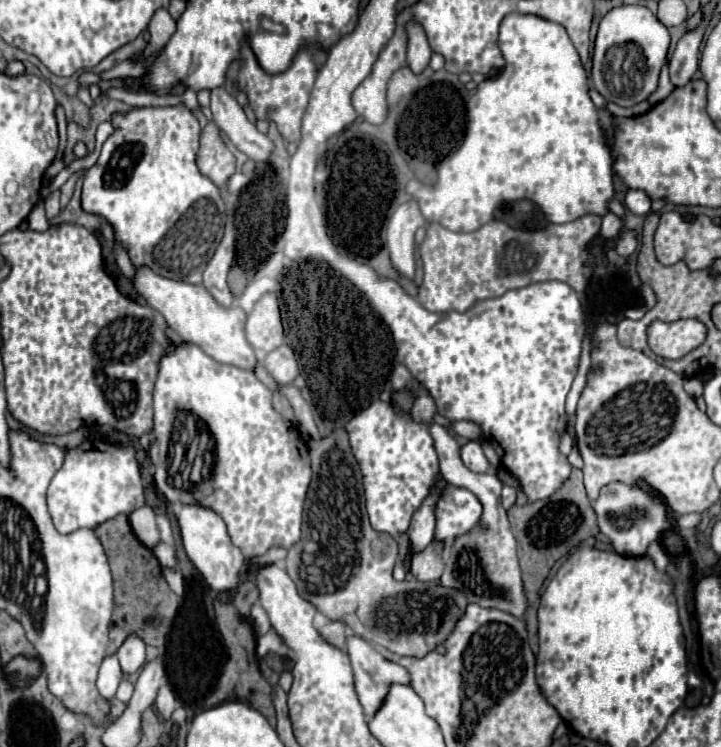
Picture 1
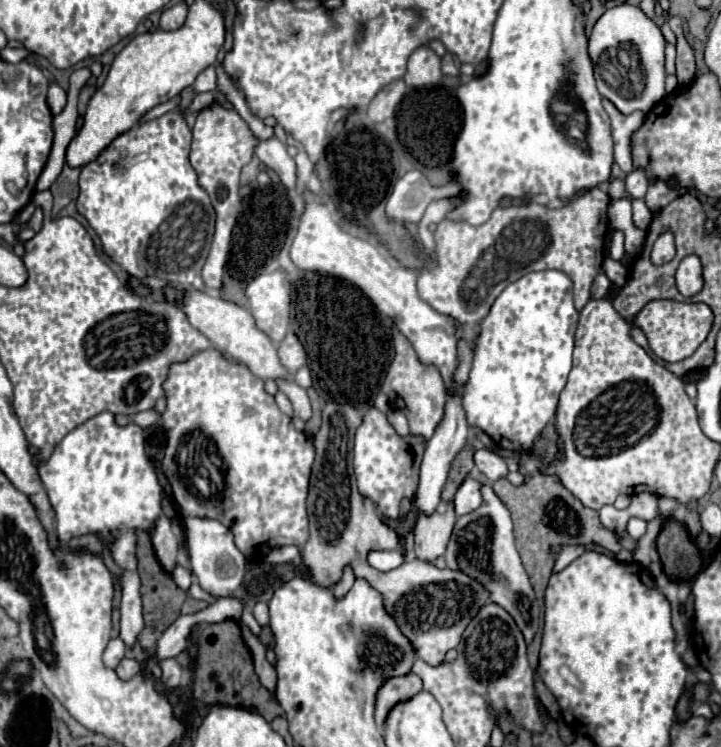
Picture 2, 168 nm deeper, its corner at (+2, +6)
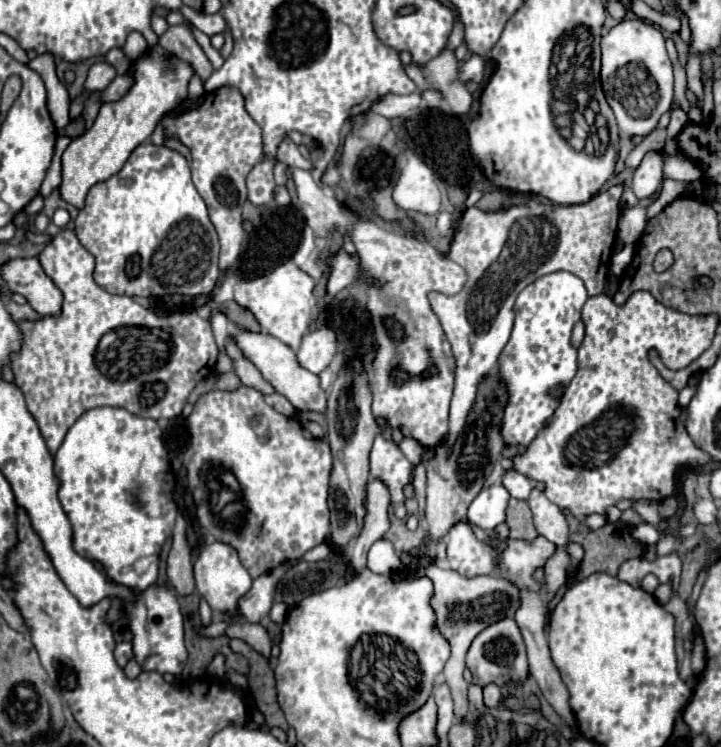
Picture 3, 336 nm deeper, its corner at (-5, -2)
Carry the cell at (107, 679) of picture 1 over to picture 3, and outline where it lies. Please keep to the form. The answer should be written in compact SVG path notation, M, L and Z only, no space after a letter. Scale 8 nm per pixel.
M118 643L118 645L116 645L116 649L114 649L114 659L116 659L116 663L118 663L120 667L124 667L132 657L134 657L134 653L132 653L132 645L130 645L130 643Z

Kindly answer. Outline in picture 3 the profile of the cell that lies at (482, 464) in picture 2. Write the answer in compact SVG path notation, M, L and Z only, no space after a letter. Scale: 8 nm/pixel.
M516 471L504 473L502 485L510 491L510 495L514 499L522 499L522 501L528 501L530 491L532 491L532 483L528 481L528 477L524 477L522 473L516 473Z

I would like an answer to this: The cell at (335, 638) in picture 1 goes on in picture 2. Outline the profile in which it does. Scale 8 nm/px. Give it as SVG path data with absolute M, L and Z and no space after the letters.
M347 567L347 569L345 569L345 573L343 573L343 577L341 577L341 581L339 581L339 583L335 585L335 589L333 589L335 597L337 597L337 599L345 597L345 593L349 593L349 589L353 587L353 581L355 581L355 577L353 577L351 569Z

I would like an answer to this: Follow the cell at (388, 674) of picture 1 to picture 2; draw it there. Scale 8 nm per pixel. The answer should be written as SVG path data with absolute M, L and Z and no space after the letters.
M405 673L405 677L389 677L385 685L377 691L377 701L375 701L375 723L383 727L383 721L391 707L399 701L405 701L413 697L415 693L421 691L421 679L415 673Z

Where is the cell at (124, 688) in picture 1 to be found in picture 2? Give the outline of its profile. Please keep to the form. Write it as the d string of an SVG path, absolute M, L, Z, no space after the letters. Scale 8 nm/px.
M123 659L119 665L117 665L117 669L115 669L115 673L121 677L121 681L129 681L131 677L135 677L137 673L141 671L141 665L135 661L135 659Z

